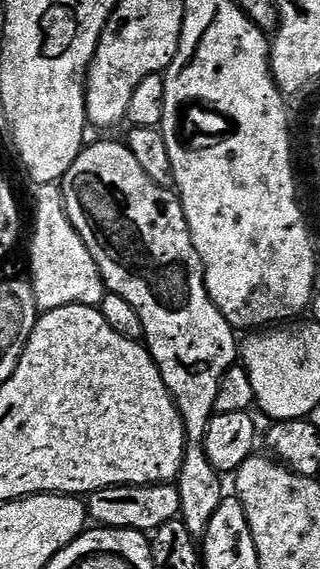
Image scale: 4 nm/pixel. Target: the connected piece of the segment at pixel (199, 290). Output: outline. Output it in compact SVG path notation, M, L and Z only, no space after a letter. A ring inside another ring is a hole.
M97 142L86 145L80 156L75 160L75 164L71 164L71 168L66 172L64 178L59 183L61 187L61 195L63 196L63 204L67 216L71 220L71 224L75 228L75 232L79 232L79 236L83 240L83 244L87 244L87 252L91 252L91 256L95 260L95 264L101 269L101 278L105 282L105 288L108 293L118 294L123 296L123 300L127 300L127 304L131 304L131 308L135 308L135 312L139 312L139 320L143 324L143 332L145 333L143 342L149 351L149 355L155 360L155 364L159 368L159 372L163 376L163 384L167 384L167 388L173 393L173 402L179 408L181 419L185 425L185 459L181 465L181 470L177 474L176 488L179 492L179 504L181 512L179 515L180 521L184 522L187 532L191 532L194 539L204 539L207 532L207 524L211 524L211 516L215 516L215 512L219 512L219 504L227 497L227 490L221 481L222 475L211 464L211 460L207 460L207 452L205 451L205 437L207 436L207 428L209 421L213 419L215 404L215 396L219 396L219 380L223 380L223 376L231 369L239 358L239 338L233 329L233 325L225 319L219 312L219 308L215 308L215 304L211 300L211 296L205 287L205 269L201 263L199 252L195 252L195 244L191 240L191 232L187 228L187 216L181 207L181 199L170 188L160 186L147 176L142 165L135 160L135 156L129 151L126 143L119 142Z

